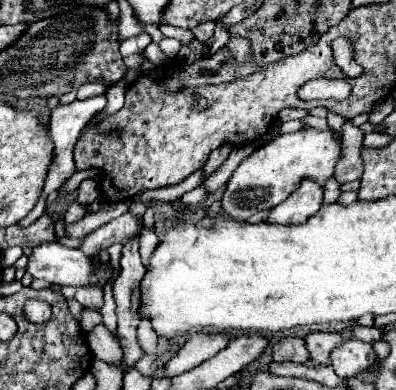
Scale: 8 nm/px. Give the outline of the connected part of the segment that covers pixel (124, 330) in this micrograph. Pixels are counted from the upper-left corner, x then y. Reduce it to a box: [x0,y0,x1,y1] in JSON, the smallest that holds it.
[114,238,142,366]

